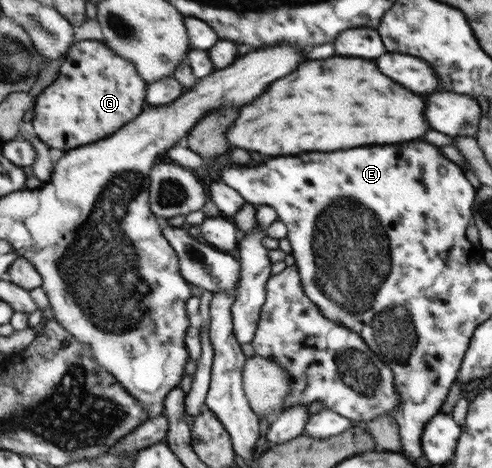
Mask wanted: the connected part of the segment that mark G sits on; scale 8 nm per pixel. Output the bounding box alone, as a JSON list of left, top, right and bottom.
[30,40,148,152]

